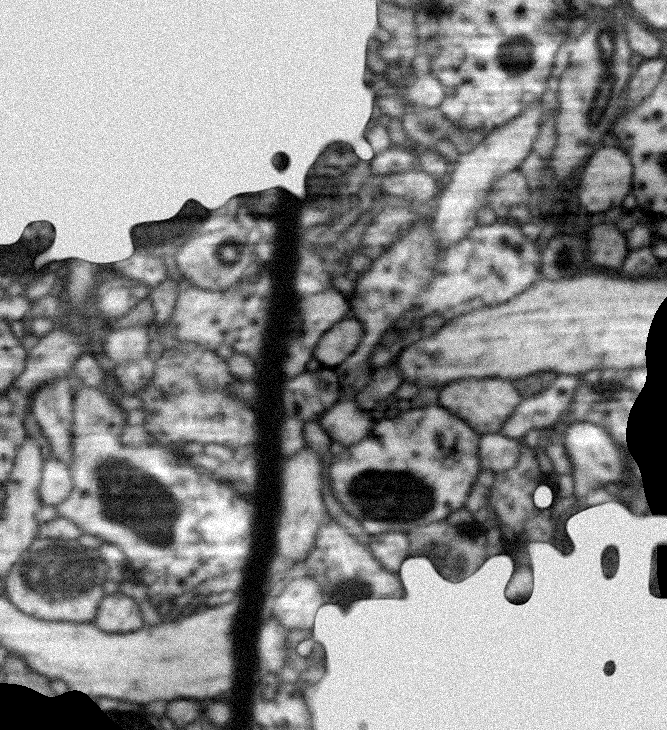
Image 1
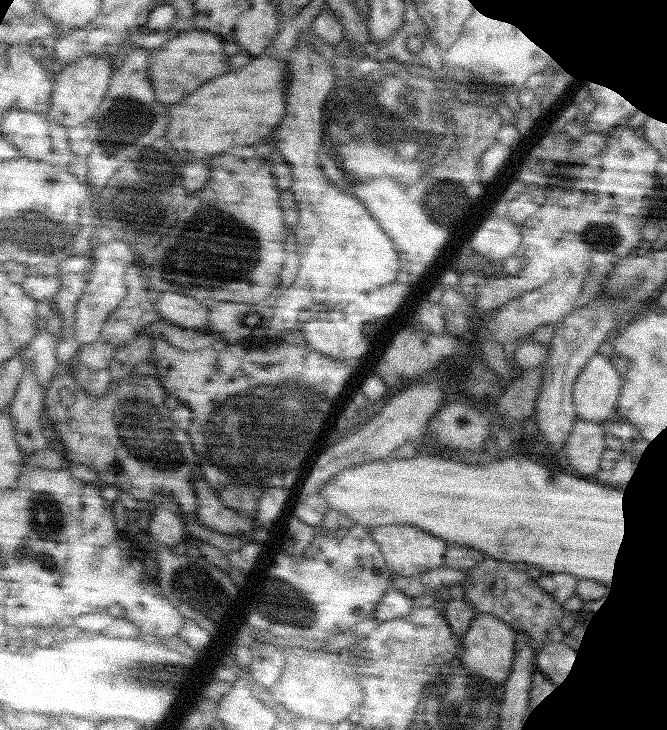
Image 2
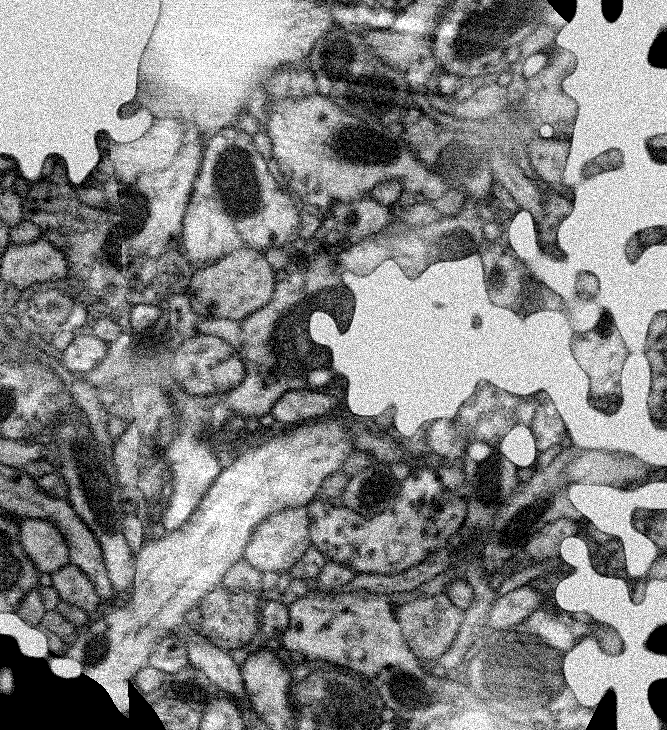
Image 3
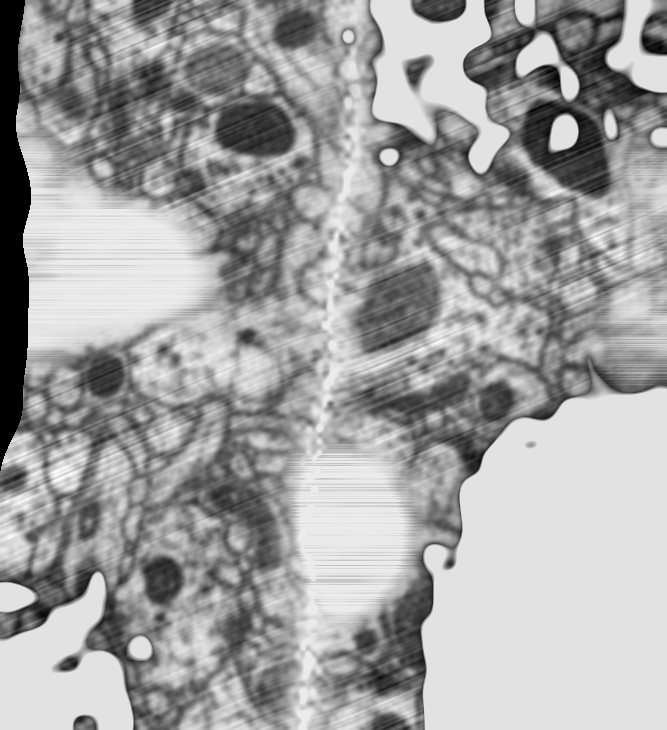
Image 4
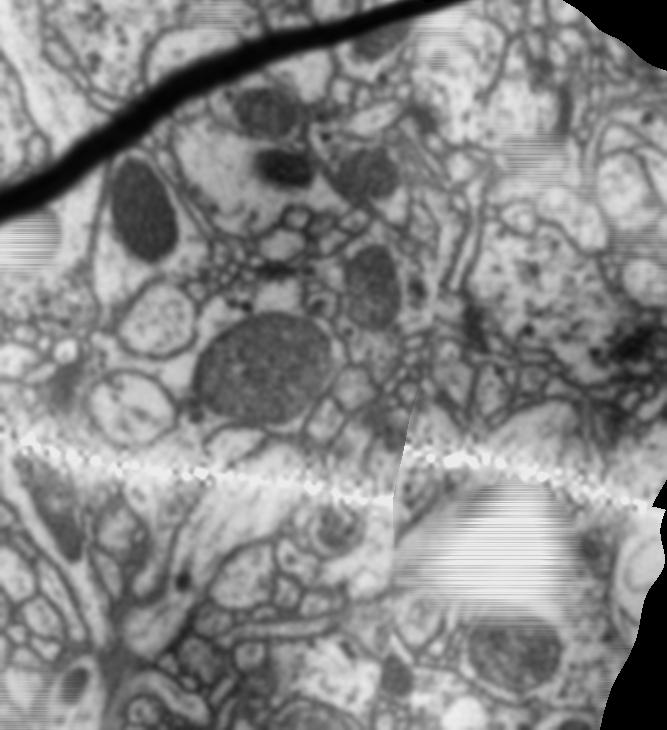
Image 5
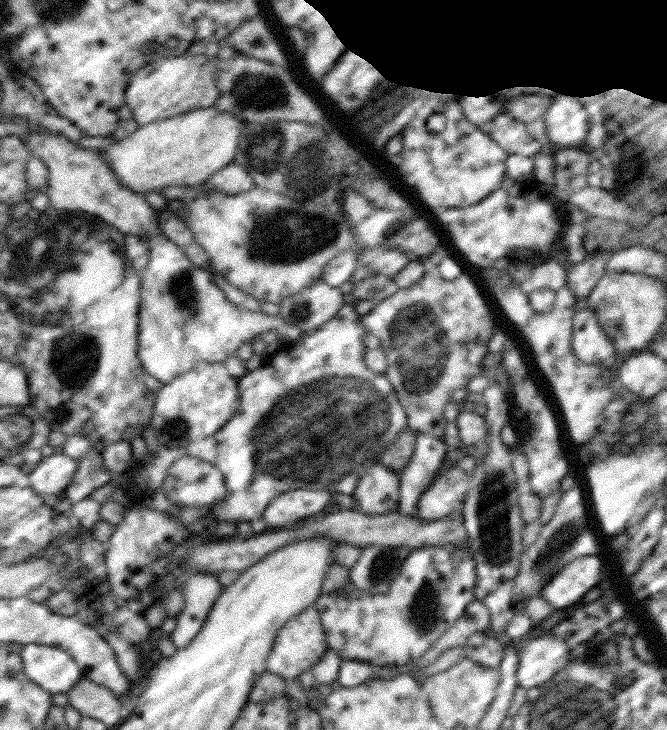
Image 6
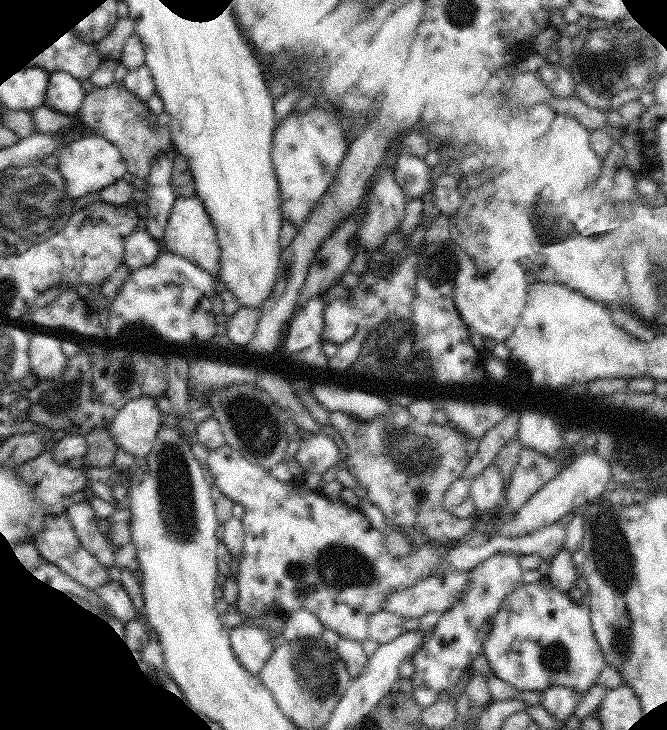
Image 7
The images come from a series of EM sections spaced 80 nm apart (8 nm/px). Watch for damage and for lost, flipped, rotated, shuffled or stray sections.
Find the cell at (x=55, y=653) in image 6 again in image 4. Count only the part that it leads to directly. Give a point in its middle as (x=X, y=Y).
(x=68, y=462)

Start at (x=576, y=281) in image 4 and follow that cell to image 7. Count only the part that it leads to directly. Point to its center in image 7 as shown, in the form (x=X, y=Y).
(x=486, y=487)

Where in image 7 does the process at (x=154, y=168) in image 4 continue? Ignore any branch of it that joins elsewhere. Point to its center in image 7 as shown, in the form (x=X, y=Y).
(x=141, y=248)

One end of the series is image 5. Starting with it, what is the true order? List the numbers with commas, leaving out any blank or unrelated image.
5, 3, 6, 2, 7, 1, 4

